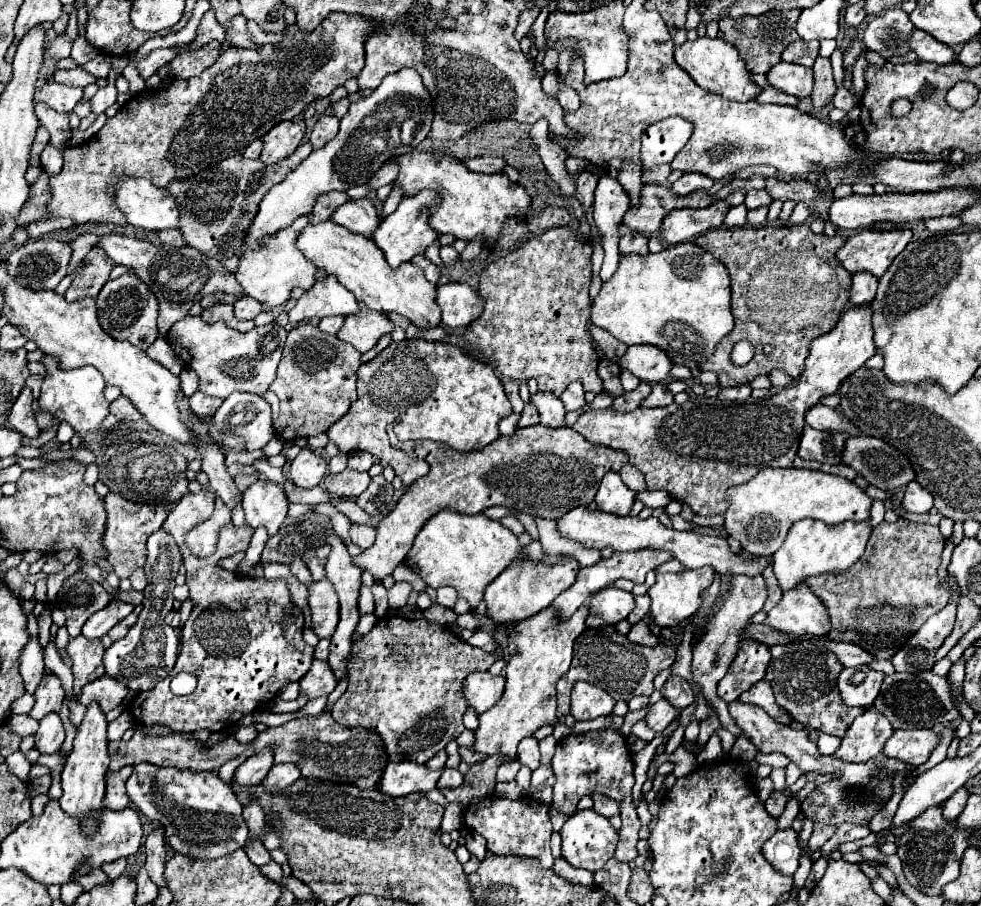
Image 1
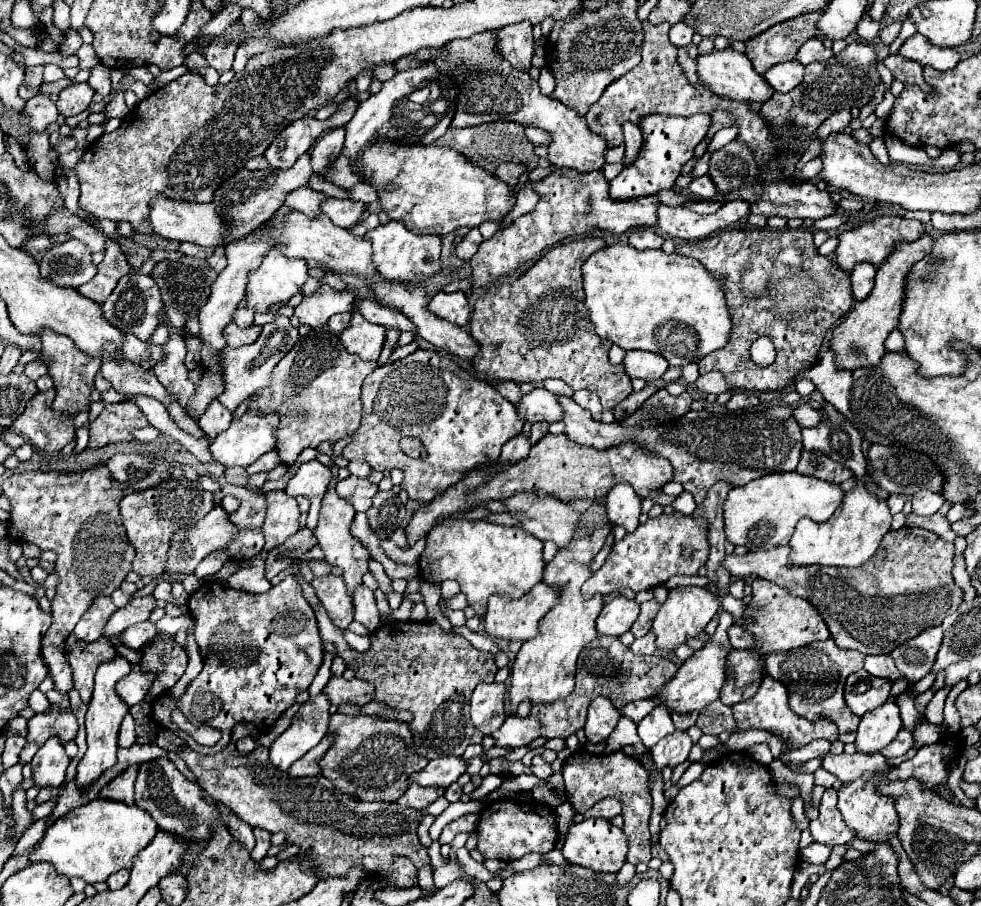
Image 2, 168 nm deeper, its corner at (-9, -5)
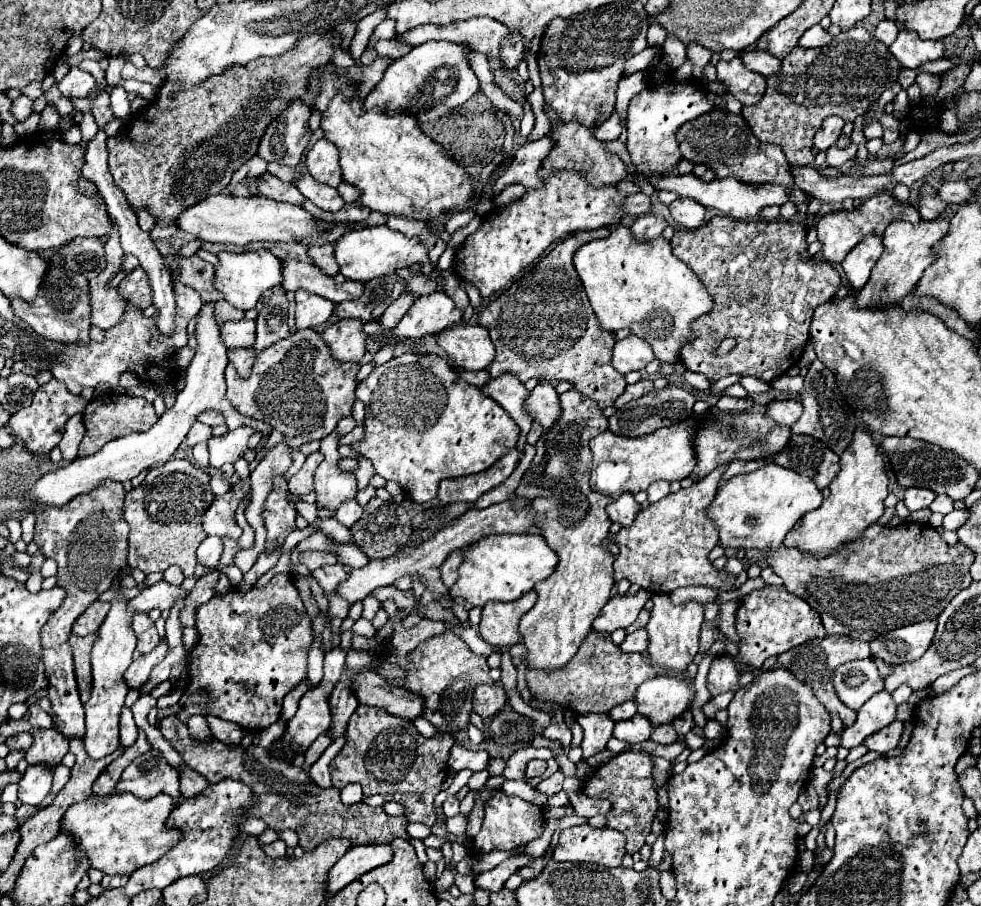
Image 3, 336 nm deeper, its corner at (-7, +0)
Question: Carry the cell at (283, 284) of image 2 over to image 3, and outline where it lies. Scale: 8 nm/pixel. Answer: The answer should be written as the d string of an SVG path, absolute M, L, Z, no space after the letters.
M258 249L258 251L250 251L250 253L220 253L218 255L220 263L216 265L216 283L214 287L218 291L224 293L226 301L242 311L254 309L258 297L272 289L274 285L282 285L282 269L284 263L268 249Z

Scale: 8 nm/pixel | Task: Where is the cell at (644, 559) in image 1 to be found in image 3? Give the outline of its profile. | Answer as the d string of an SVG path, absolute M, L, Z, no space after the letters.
M718 467L692 487L670 493L664 499L648 505L636 515L630 527L622 527L614 535L614 543L620 549L614 559L616 583L628 579L650 593L672 593L674 589L688 585L708 585L720 591L732 589L734 575L714 569L714 565L708 561L708 553L718 545L718 529L706 511L718 491L716 487L722 471L726 471L726 467Z

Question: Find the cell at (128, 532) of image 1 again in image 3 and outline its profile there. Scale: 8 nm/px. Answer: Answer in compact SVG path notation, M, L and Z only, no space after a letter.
M168 461L150 469L144 483L126 493L124 519L130 525L128 567L148 575L178 565L186 577L194 575L196 549L200 541L206 539L206 533L202 531L202 515L214 501L208 481L210 475L190 461Z

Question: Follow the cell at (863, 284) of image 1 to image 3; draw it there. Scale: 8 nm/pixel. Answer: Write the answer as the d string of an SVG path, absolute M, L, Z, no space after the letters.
M862 239L862 243L858 243L858 247L854 247L854 251L850 251L850 255L846 255L846 259L842 261L846 279L856 291L866 285L870 269L882 255L882 249L882 239Z

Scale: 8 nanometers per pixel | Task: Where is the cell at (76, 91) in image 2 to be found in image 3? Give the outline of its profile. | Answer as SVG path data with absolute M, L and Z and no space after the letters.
M70 67L68 75L60 81L58 89L68 99L88 97L96 89L96 79L90 73L82 71L80 67Z

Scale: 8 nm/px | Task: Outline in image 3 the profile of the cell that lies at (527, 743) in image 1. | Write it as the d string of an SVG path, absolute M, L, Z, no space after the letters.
M532 759L526 767L528 777L542 777L544 771L546 771L546 761L540 761L540 759Z

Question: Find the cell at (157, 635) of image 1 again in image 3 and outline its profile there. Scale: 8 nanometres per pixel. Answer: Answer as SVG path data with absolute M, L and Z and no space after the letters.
M238 481L234 489L230 489L226 495L216 497L210 505L210 509L202 517L202 527L206 535L218 535L228 539L238 539L242 535L240 525L236 523L236 507L244 493L248 493L250 481Z

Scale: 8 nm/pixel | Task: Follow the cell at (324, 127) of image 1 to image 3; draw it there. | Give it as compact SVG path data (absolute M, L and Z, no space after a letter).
M322 137L312 145L312 149L306 153L306 167L308 173L330 187L338 187L342 181L340 175L340 163L338 163L338 149L332 141Z

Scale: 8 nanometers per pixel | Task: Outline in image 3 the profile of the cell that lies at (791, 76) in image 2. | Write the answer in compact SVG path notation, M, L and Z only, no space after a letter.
M750 51L750 53L740 53L744 65L750 69L750 71L756 71L764 77L772 77L776 75L780 69L782 69L782 61L768 55L768 53L762 53L762 51Z

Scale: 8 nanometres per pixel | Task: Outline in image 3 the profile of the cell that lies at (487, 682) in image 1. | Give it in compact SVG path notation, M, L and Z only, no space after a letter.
M500 681L492 685L478 685L474 689L472 705L474 705L474 711L484 719L490 719L498 711L502 711L504 703L506 703L506 691Z

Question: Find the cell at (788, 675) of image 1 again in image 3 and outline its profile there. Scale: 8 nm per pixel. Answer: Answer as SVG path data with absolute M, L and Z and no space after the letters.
M834 635L834 637L822 637L822 639L814 639L814 641L808 641L804 645L798 645L786 653L780 653L776 657L776 663L780 663L784 669L788 669L790 673L794 673L794 677L808 685L812 689L812 693L816 695L816 699L830 711L830 713L838 713L838 717L842 719L844 727L850 727L856 719L856 713L846 707L836 691L834 691L834 685L832 685L832 679L834 679L834 671L838 665L846 663L846 661L854 661L854 659L864 659L864 657L872 657L870 653L870 647L864 643L864 641L856 641L856 639L850 639L848 635Z

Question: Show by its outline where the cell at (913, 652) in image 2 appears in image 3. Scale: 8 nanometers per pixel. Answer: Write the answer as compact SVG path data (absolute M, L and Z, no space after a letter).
M922 621L914 625L900 627L898 631L890 631L890 635L882 635L870 643L872 655L884 659L886 663L906 663L920 659L936 631L936 621Z

